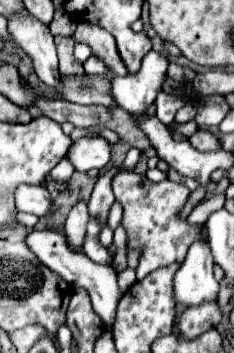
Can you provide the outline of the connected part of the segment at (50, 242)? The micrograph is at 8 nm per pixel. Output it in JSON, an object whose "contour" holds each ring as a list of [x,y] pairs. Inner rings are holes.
{"contour":[[[43,229],[43,231],[31,231],[25,239],[27,247],[37,255],[37,259],[47,265],[51,271],[59,273],[67,283],[71,285],[77,285],[77,287],[83,287],[87,289],[91,301],[93,301],[93,309],[95,313],[103,319],[103,323],[111,329],[113,323],[115,323],[115,313],[117,313],[117,305],[123,297],[119,285],[117,285],[117,271],[111,267],[111,265],[99,265],[95,261],[91,261],[85,253],[75,253],[67,247],[67,241],[65,241],[65,235],[59,233],[59,231],[51,231],[51,229]]]}

